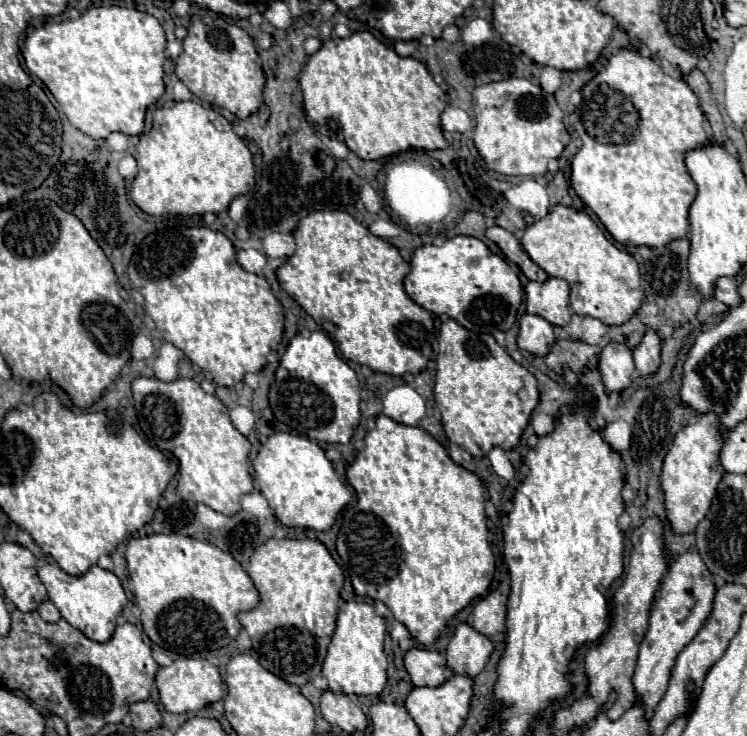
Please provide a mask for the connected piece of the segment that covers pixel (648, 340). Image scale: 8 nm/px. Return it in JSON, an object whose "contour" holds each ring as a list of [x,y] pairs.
{"contour":[[[648,330],[640,342],[638,348],[634,348],[632,352],[634,356],[634,364],[636,364],[636,370],[640,376],[652,376],[658,372],[660,368],[660,340],[658,336]]]}

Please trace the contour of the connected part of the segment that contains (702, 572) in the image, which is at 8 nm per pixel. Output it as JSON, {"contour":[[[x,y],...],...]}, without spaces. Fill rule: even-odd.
{"contour":[[[682,554],[672,564],[670,570],[660,586],[660,592],[656,596],[656,602],[650,612],[650,626],[648,632],[640,644],[640,656],[634,672],[634,686],[636,696],[642,700],[646,708],[646,718],[654,714],[654,708],[658,706],[660,698],[664,696],[670,672],[676,662],[676,656],[692,642],[692,638],[698,634],[698,630],[706,624],[710,612],[712,612],[712,600],[714,600],[716,588],[712,582],[712,574],[706,570],[706,564],[702,562],[700,554]]]}

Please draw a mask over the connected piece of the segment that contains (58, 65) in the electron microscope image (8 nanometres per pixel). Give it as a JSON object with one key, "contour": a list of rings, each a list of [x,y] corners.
{"contour":[[[109,5],[100,7],[91,7],[82,14],[74,7],[68,6],[67,9],[57,17],[50,18],[49,22],[54,24],[44,24],[36,30],[32,30],[28,36],[26,36],[26,42],[24,42],[24,62],[28,66],[28,70],[32,74],[36,74],[46,86],[48,90],[54,94],[54,98],[58,100],[62,112],[66,114],[66,118],[84,134],[88,134],[90,138],[108,138],[108,134],[112,132],[122,132],[122,134],[128,134],[128,136],[138,136],[142,130],[144,130],[144,116],[146,116],[146,110],[150,104],[154,104],[162,94],[164,94],[164,48],[166,48],[166,38],[164,38],[164,30],[160,26],[160,22],[146,14],[146,12],[138,12],[136,8],[120,8],[120,6]]]}

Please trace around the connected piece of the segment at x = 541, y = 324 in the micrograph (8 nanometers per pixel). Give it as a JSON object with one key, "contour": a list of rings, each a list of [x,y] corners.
{"contour":[[[524,314],[520,318],[520,332],[518,332],[518,346],[530,354],[546,356],[554,346],[556,338],[552,332],[552,324],[540,316]]]}

